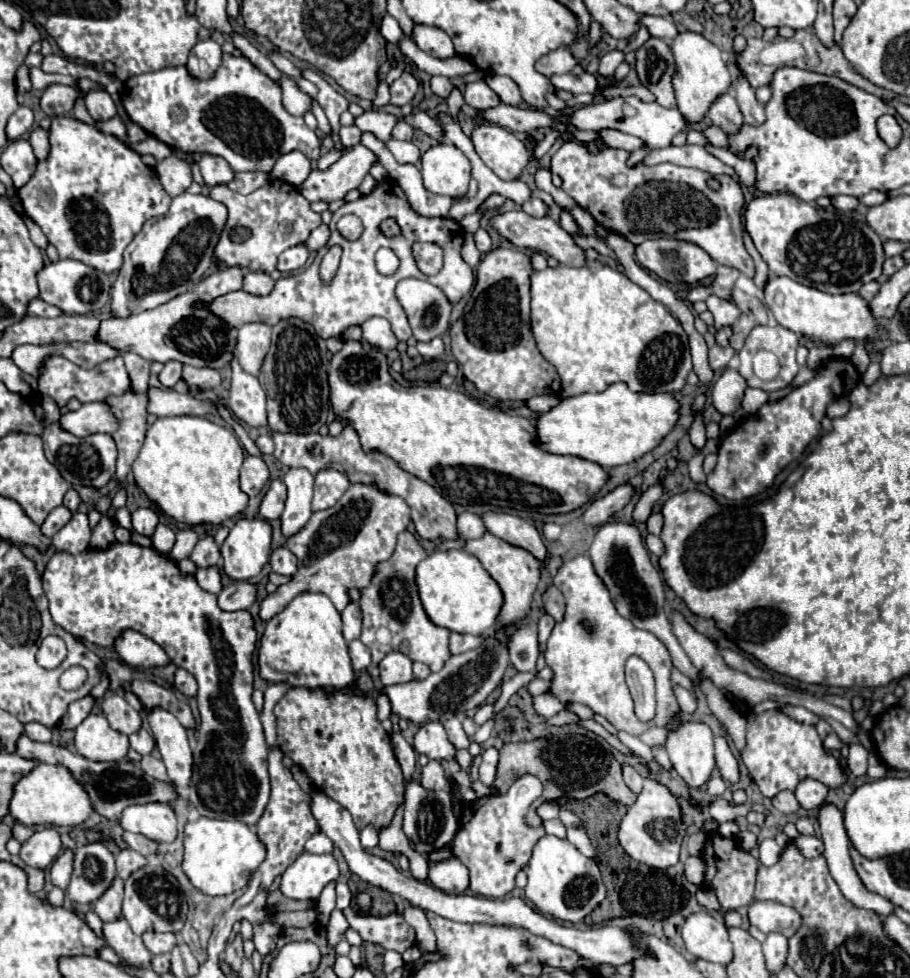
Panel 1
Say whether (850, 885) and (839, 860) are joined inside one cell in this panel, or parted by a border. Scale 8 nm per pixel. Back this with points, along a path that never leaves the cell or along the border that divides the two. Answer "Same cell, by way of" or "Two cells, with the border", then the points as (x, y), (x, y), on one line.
Same cell, by way of (840, 873)

